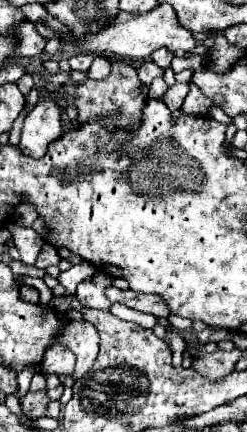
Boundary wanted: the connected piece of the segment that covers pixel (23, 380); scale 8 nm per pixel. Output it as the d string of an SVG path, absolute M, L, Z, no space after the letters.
M39 364L35 367L26 367L25 369L23 369L23 371L17 374L19 398L23 397L26 394L26 392L28 392L31 378L36 372L40 372L40 370L41 366Z

